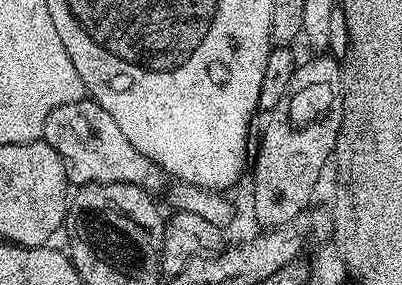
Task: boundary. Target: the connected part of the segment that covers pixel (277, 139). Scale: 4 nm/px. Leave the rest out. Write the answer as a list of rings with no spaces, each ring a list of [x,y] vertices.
[[[326,57],[300,61],[284,96],[266,115],[259,155],[253,158],[255,218],[260,227],[296,221],[302,215],[299,213],[312,205],[307,198],[312,182],[324,177],[323,169],[332,161],[343,119],[343,72],[338,57]]]

